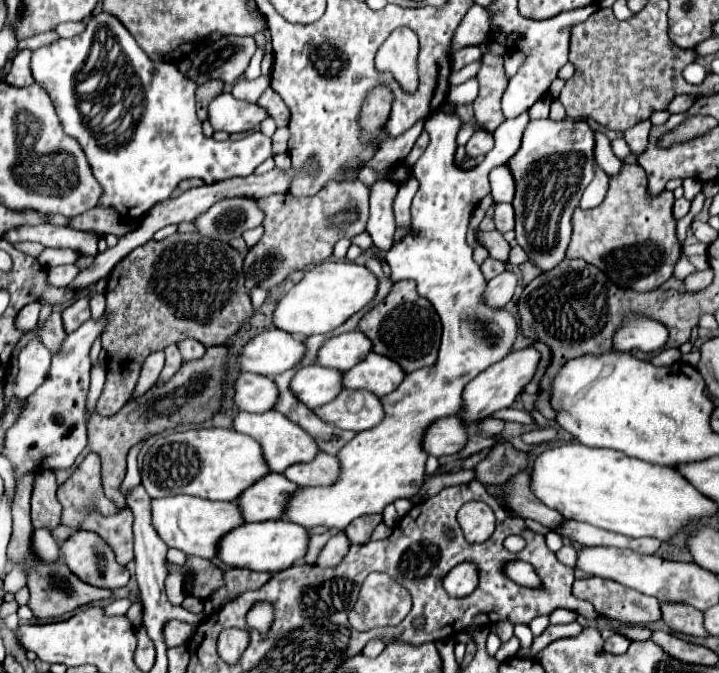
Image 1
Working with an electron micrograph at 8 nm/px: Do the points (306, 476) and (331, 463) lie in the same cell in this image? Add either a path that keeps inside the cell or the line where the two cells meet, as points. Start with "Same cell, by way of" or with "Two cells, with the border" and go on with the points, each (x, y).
Same cell, by way of (316, 465)

